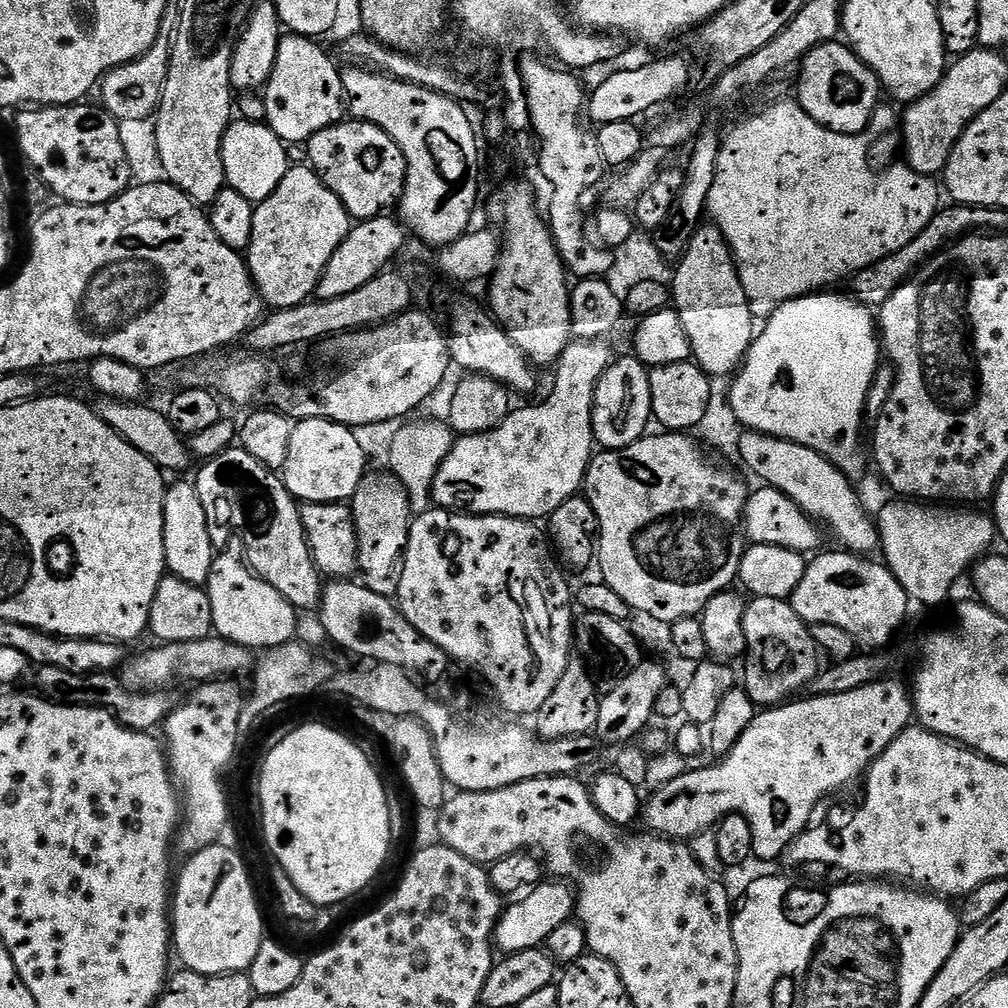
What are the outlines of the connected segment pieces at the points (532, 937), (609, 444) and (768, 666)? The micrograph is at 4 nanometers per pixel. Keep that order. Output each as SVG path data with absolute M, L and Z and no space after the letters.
M552 878L541 882L535 888L529 888L515 902L503 909L499 922L496 924L494 944L501 953L511 954L539 948L547 945L550 934L558 930L558 926L569 923L576 911L576 893L573 885Z
M634 354L617 357L596 383L591 424L593 441L605 451L622 449L643 437L652 420L649 369Z
M761 596L749 599L744 610L744 637L748 643L748 651L742 660L742 687L758 706L779 706L791 701L797 694L803 693L800 692L803 688L807 689L811 685L821 667L821 657L818 655L816 639L812 637L812 628L805 624L788 600Z

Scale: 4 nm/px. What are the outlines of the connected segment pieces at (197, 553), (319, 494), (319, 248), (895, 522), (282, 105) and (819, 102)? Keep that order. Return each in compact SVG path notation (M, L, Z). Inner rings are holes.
M184 478L174 484L169 483L164 491L163 500L163 549L166 550L167 571L176 577L182 578L191 584L205 585L209 578L209 570L213 566L216 557L216 549L212 544L212 525L208 520L208 515L201 496L198 494L195 485L191 481L184 481Z
M301 420L290 434L290 454L282 479L297 501L310 504L339 504L351 501L365 476L364 448L355 431L332 420Z
M310 166L303 167L289 167L278 190L274 190L270 198L259 201L255 205L254 234L250 234L250 242L246 249L246 263L248 272L252 275L252 284L256 288L256 293L272 310L298 306L315 293L334 250L338 250L350 227L348 211L342 206L338 194L329 190L322 182L322 178L318 178L314 169Z
M893 500L876 516L880 532L880 550L884 552L885 565L894 574L896 581L903 587L911 601L926 606L942 603L953 588L956 580L989 553L989 548L997 539L995 521L988 515L980 514L972 508L960 506L933 506L913 500Z
M285 35L278 46L274 70L262 89L263 119L288 146L303 145L318 130L339 124L346 116L341 69L316 44L315 39L306 36Z
M838 40L819 44L804 56L798 71L800 71L800 76L796 99L816 122L826 126L827 129L834 130L835 133L850 134L851 136L861 135L867 129L872 120L873 110L880 102L882 89L876 73L860 60L849 45Z

